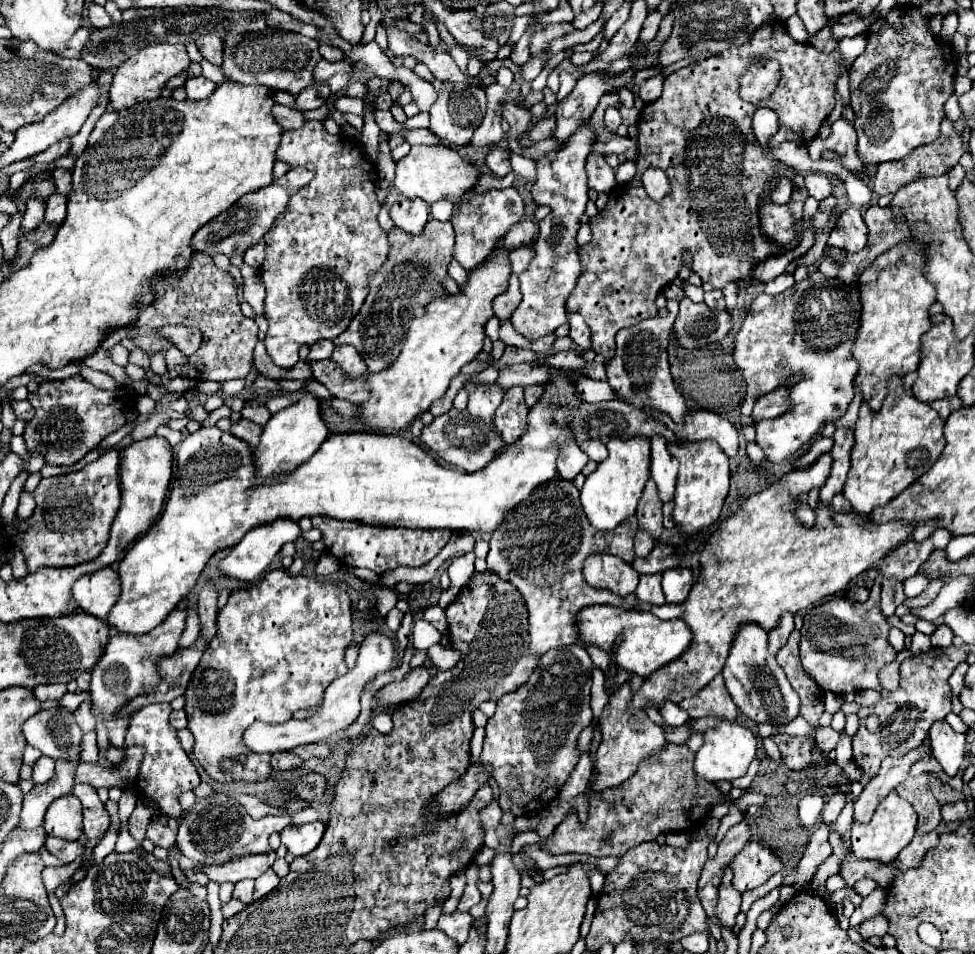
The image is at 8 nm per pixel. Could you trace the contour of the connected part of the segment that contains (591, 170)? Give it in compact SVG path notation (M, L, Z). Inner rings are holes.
M591 153L591 155L587 157L585 169L587 169L587 179L589 179L589 181L587 181L589 189L609 193L609 191L615 187L615 173L613 173L613 169L607 165L607 161L605 161L603 155Z

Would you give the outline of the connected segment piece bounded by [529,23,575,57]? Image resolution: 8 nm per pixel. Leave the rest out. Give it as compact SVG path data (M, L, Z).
M557 23L557 25L547 25L539 31L535 31L531 35L529 41L529 49L531 49L531 57L543 57L549 53L549 43L557 37L563 37L567 33L573 33L575 27L573 23Z

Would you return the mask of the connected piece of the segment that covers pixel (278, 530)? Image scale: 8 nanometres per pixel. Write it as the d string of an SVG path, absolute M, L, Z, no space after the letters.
M279 519L279 521L273 521L273 525L261 525L261 527L255 527L251 529L235 547L231 547L231 553L219 563L219 571L231 579L237 579L237 581L257 581L261 579L261 575L267 571L269 563L273 561L273 557L279 553L281 545L287 543L287 541L295 541L297 537L301 535L301 529L297 523L293 521L285 521L285 519Z

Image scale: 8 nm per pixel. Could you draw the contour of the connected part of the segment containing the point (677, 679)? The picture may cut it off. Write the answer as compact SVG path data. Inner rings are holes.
M823 453L813 465L805 469L793 469L791 473L783 475L773 487L763 489L759 495L751 495L739 509L739 513L727 517L717 525L717 529L709 535L709 539L703 545L699 563L701 563L701 577L697 585L691 589L689 597L683 605L661 605L653 607L651 611L657 613L659 619L683 619L691 631L693 631L693 643L689 645L687 653L679 657L677 661L661 667L659 671L651 673L643 687L633 695L631 707L643 709L647 701L653 701L659 705L661 701L681 703L687 697L693 697L699 689L703 689L715 675L721 673L725 659L729 655L729 647L733 641L733 635L737 633L739 625L745 621L761 625L765 631L773 629L779 621L779 615L783 611L799 613L807 611L819 605L819 601L825 601L841 591L847 589L847 583L867 569L871 569L881 557L885 557L891 549L901 545L911 537L915 531L915 523L905 521L889 521L889 523L875 523L869 517L849 511L841 513L835 511L831 503L817 501L815 507L815 525L805 527L797 519L797 497L807 495L813 487L821 489L825 481L829 479L829 471L833 465L831 453Z

